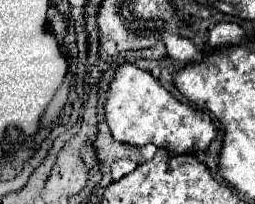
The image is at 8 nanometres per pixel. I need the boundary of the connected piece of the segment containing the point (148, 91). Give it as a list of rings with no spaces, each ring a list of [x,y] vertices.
[[[129,63],[117,69],[109,85],[105,119],[115,141],[135,147],[153,143],[175,155],[205,151],[217,137],[217,129],[205,111],[179,103],[151,73]]]

